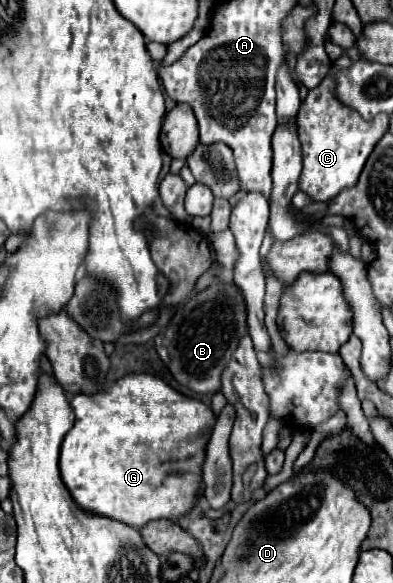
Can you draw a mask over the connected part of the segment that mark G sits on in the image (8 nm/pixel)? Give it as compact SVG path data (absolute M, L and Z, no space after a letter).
M151 374L123 376L113 388L95 396L77 394L71 406L75 410L75 424L61 444L59 468L63 482L81 508L143 528L151 520L181 518L199 504L205 444L217 420L209 406L201 400L183 396Z

